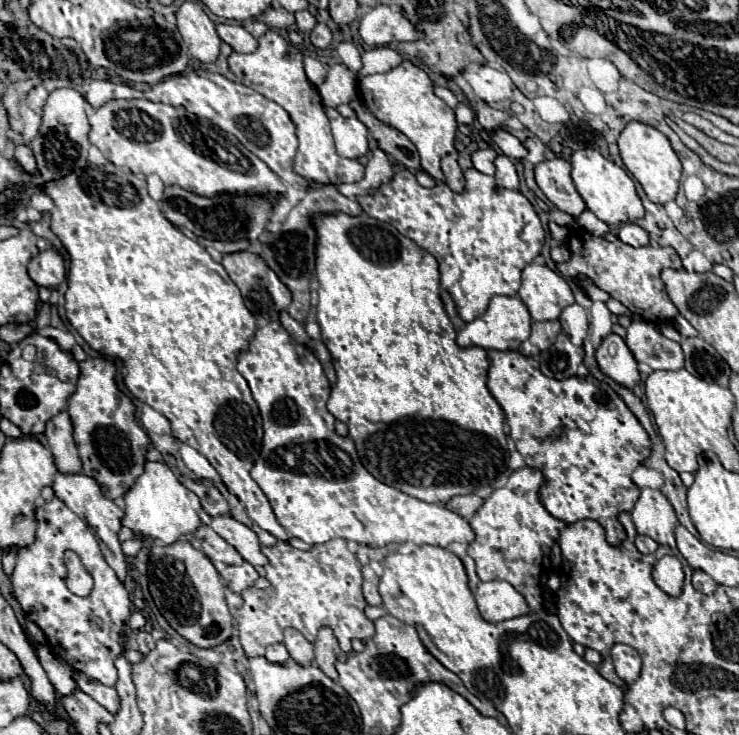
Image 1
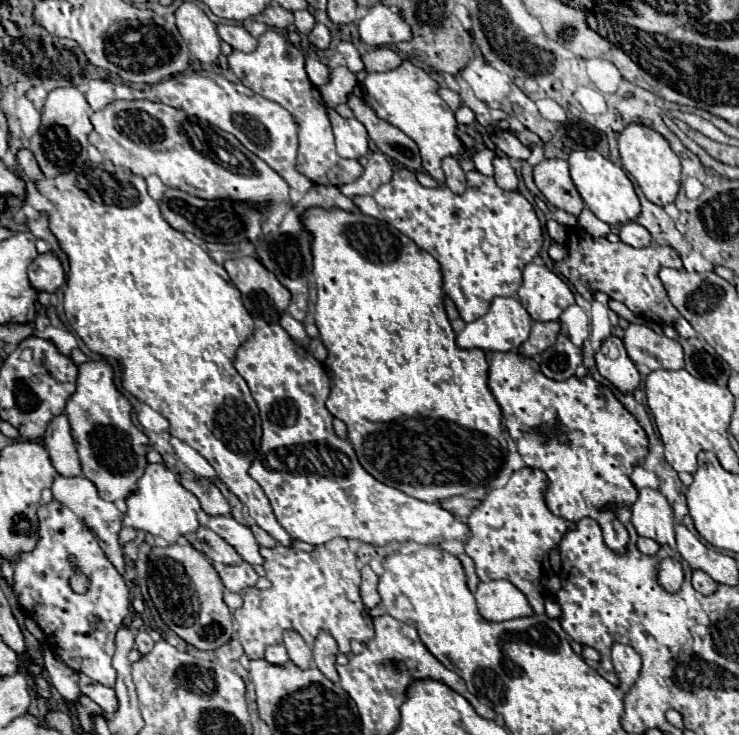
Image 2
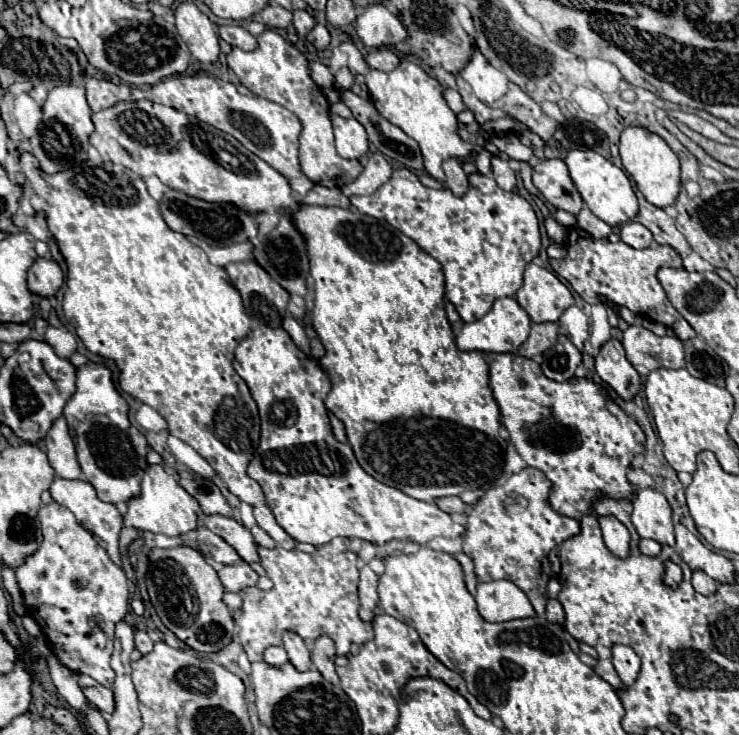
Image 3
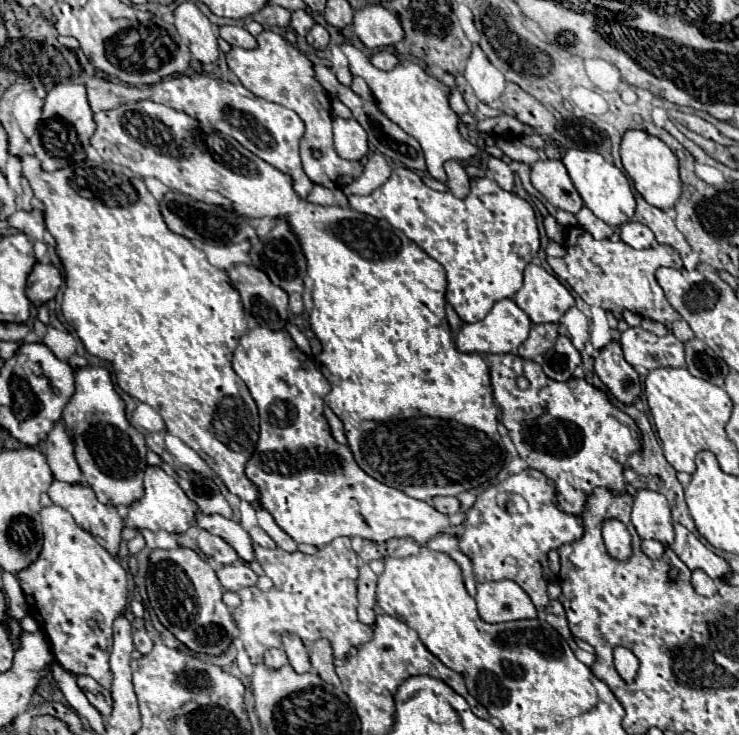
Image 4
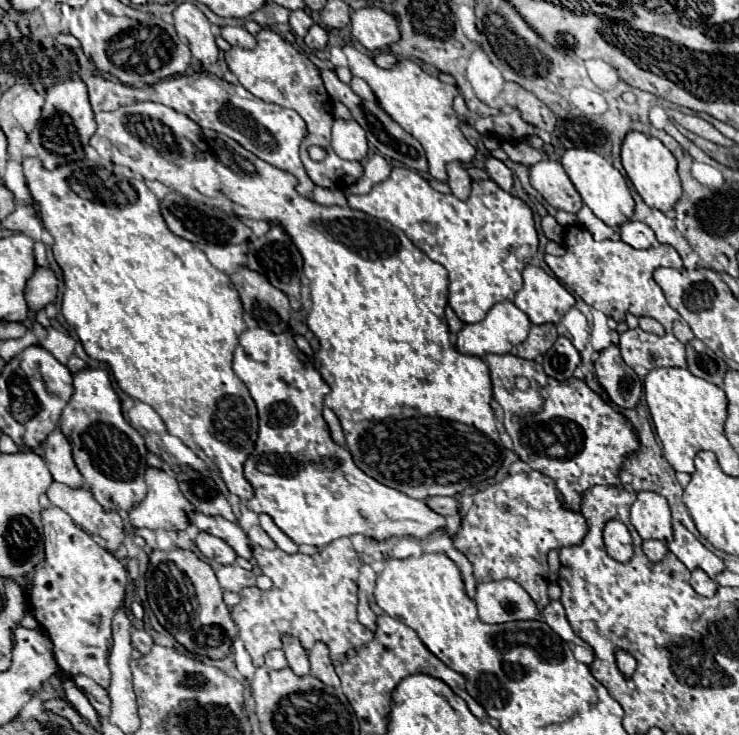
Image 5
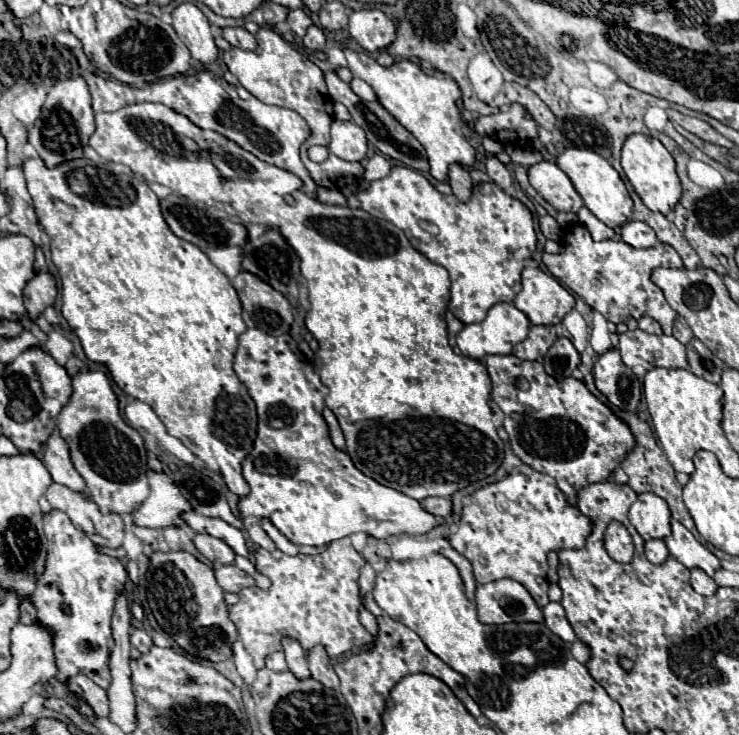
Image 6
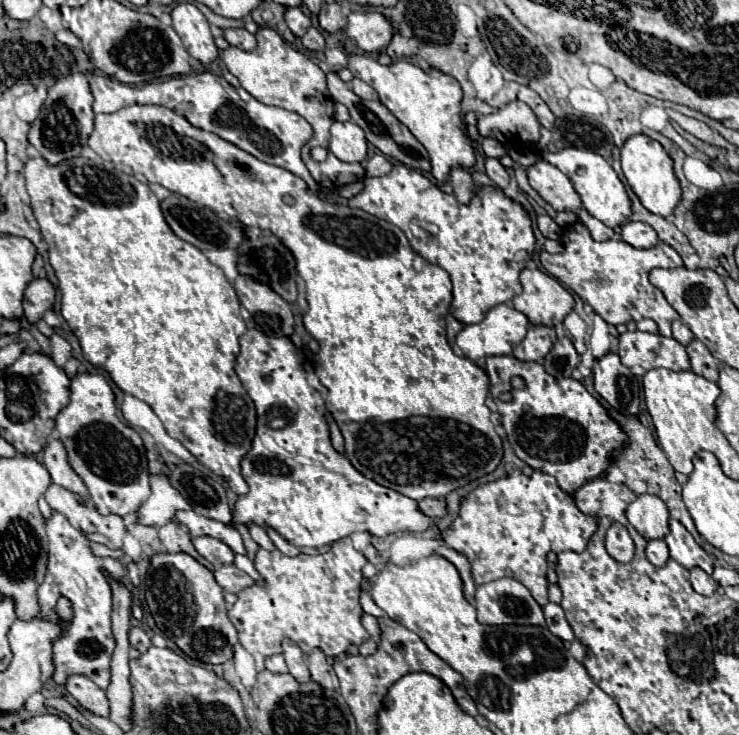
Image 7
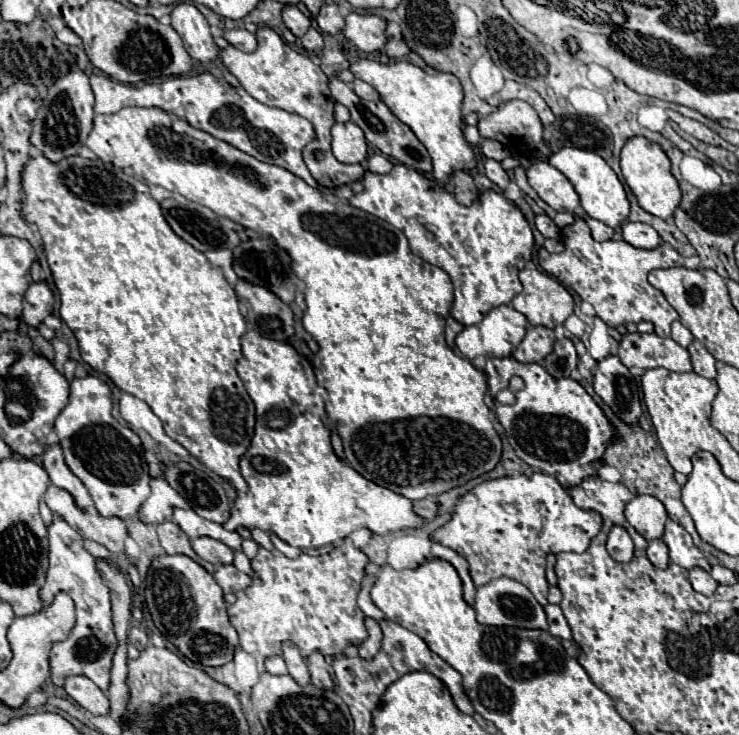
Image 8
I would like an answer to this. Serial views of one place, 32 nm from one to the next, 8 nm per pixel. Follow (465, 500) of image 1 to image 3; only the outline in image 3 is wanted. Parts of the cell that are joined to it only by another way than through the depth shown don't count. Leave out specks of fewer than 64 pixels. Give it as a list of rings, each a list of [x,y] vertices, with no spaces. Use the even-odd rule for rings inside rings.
[[[448,496],[448,498],[440,498],[440,500],[434,500],[436,506],[442,510],[442,512],[448,512],[448,514],[466,514],[470,506],[466,506],[460,498],[456,496]]]

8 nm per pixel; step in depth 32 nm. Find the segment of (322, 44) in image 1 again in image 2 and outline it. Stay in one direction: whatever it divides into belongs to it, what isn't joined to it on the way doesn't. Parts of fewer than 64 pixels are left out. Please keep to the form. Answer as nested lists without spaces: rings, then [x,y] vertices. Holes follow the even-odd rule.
[[[316,24],[312,28],[312,32],[308,34],[308,40],[318,48],[318,50],[326,50],[328,44],[330,44],[330,32],[324,24]]]

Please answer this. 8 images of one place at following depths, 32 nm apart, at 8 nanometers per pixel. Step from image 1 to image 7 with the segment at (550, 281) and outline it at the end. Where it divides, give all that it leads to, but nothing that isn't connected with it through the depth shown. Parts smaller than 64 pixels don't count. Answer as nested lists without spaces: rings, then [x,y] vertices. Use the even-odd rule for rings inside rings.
[[[524,268],[520,282],[524,290],[514,296],[512,306],[522,312],[530,324],[556,326],[572,312],[574,298],[556,278],[538,268]]]

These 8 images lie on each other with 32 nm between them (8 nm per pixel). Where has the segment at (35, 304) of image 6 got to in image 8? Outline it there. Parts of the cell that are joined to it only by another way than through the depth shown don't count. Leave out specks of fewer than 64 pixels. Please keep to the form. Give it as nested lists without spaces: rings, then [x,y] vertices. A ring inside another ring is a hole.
[[[34,282],[34,284],[30,284],[30,288],[24,296],[22,320],[28,326],[38,328],[44,322],[44,318],[52,312],[52,306],[54,306],[54,294],[48,288],[48,284],[46,282]]]

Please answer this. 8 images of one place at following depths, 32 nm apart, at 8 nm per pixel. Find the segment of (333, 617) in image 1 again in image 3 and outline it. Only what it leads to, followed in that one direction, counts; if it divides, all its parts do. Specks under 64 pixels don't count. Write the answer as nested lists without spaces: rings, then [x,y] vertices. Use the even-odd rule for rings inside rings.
[[[334,538],[314,554],[258,546],[258,556],[274,586],[266,592],[244,588],[240,592],[242,606],[234,610],[234,622],[240,628],[238,638],[250,662],[260,662],[268,646],[282,646],[282,632],[286,630],[296,632],[308,648],[314,646],[320,634],[326,634],[334,640],[338,656],[346,656],[352,644],[372,640],[372,624],[358,618],[358,556],[350,550],[348,538]]]

